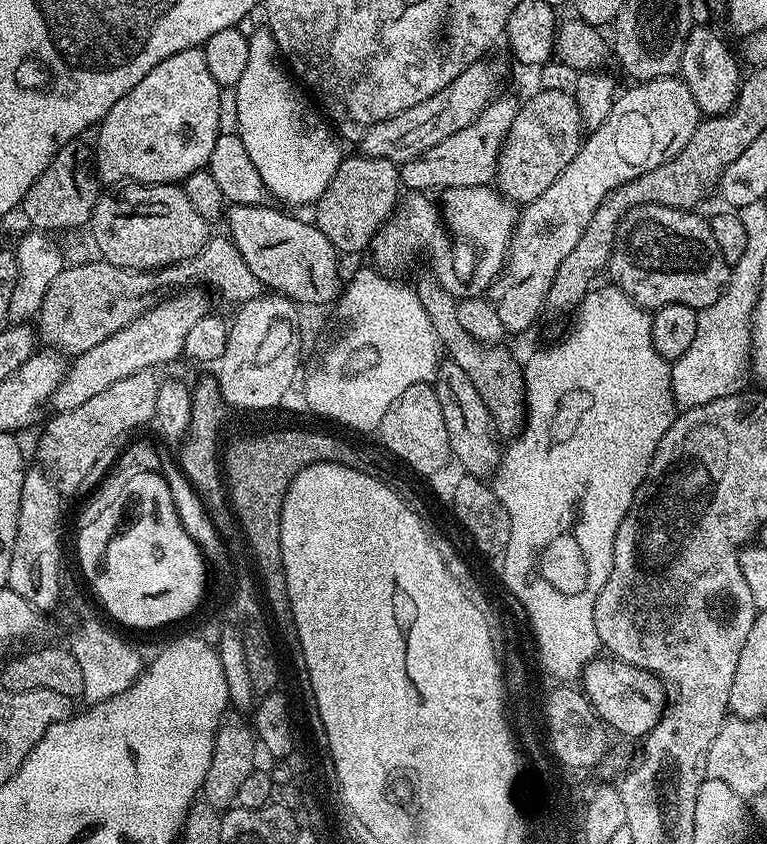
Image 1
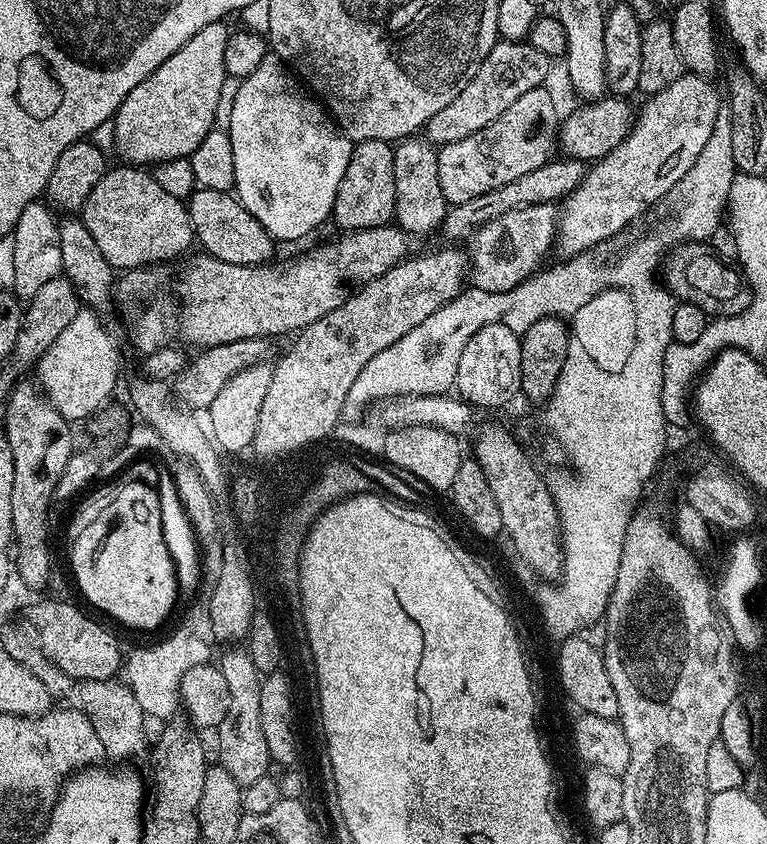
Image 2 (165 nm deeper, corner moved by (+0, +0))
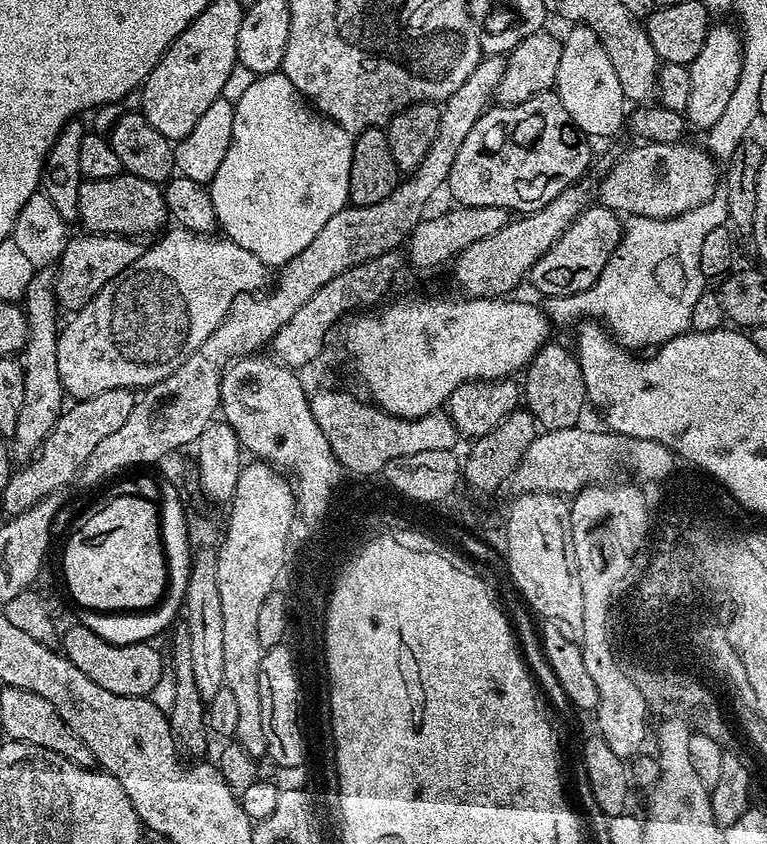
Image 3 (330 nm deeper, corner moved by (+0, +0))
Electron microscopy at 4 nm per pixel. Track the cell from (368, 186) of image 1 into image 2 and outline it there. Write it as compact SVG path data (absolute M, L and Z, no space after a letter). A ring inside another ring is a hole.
M362 140L353 147L350 166L338 182L331 219L340 230L357 232L363 228L383 228L393 223L396 214L394 198L393 145L387 140Z

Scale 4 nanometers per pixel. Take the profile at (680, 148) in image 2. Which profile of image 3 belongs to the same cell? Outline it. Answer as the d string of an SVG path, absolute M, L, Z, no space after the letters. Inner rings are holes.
M731 23L711 25L706 42L702 46L702 54L698 54L696 63L691 65L690 98L686 109L686 120L701 130L713 128L720 123L726 105L734 94L734 86L738 86L738 74L742 74L742 56L744 54L743 39Z

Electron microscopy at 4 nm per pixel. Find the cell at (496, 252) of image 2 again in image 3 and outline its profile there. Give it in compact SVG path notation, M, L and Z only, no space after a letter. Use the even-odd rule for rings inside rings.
M585 207L576 221L564 231L562 238L558 238L558 242L554 242L554 246L550 246L550 250L546 250L538 262L534 262L530 284L532 280L533 286L544 298L571 298L582 290L592 289L599 281L606 262L610 262L614 250L619 246L622 235L621 217L609 208L592 207Z

